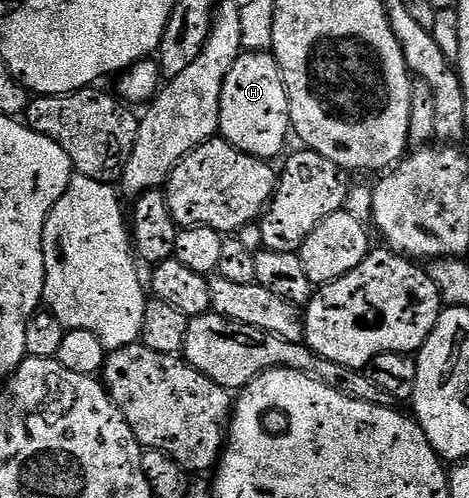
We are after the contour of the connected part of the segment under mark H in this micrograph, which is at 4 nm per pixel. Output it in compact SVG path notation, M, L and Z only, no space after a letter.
M251 50L239 54L232 72L222 85L218 134L228 144L253 158L274 160L286 146L286 137L291 137L290 101L284 84L280 64L273 53Z

